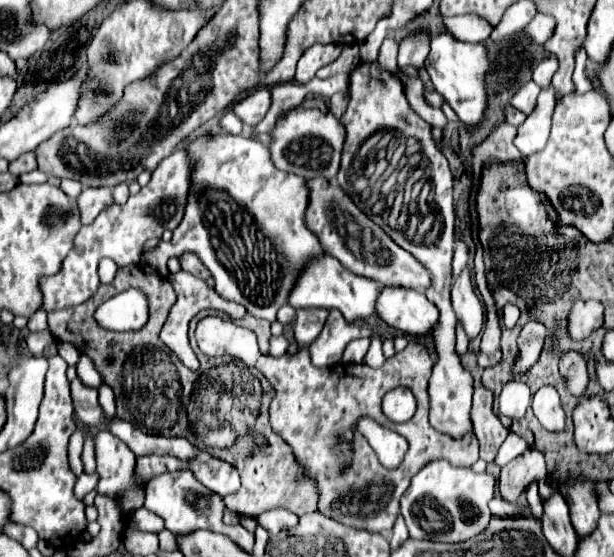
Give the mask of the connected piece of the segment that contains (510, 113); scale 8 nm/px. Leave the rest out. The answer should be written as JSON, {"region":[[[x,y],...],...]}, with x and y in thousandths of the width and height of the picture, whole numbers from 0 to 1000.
{"region":[[[832,187],[819,190],[819,208],[822,208],[822,219],[826,219],[826,223],[836,223],[836,226],[852,223],[852,219],[855,219],[855,212],[858,212],[858,208],[855,208],[849,197],[836,194]]]}

